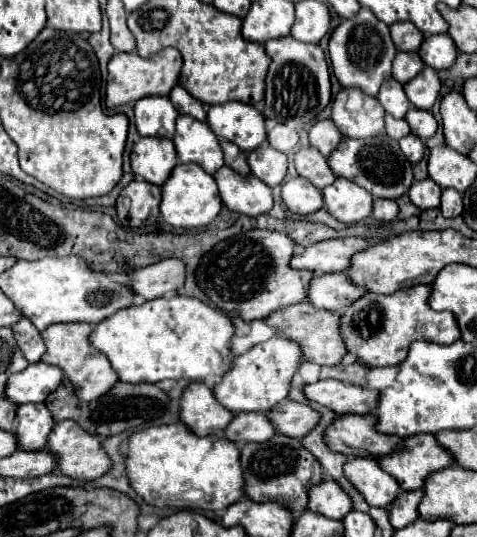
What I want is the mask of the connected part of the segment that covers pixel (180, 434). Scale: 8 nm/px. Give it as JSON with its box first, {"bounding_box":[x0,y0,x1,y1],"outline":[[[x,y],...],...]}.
{"bounding_box":[127,422,245,510],"outline":[[[181,422],[135,432],[127,446],[127,476],[145,502],[159,508],[225,510],[245,496],[239,448],[223,436],[197,436]]]}

